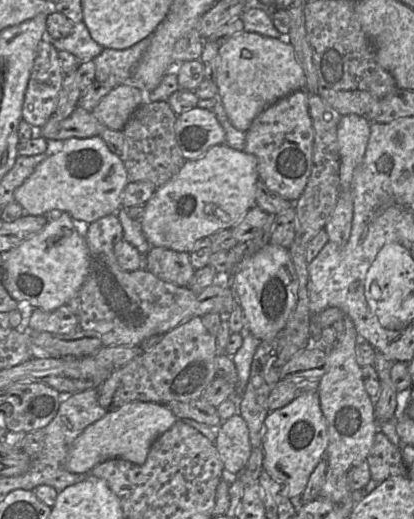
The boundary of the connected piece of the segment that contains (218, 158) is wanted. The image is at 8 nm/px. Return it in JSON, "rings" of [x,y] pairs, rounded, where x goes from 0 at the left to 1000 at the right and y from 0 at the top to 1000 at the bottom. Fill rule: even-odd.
{"rings":[[[548,277],[517,279],[478,306],[449,308],[435,329],[411,349],[382,360],[348,395],[338,428],[357,468],[365,476],[459,487],[483,461],[565,437],[601,403],[618,397],[618,353],[626,345],[621,318],[616,299],[563,287]]]}

